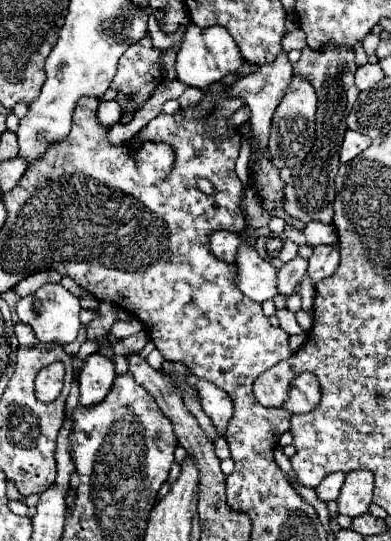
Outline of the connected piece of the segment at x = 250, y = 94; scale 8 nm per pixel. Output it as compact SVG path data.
M286 52L278 54L278 58L272 64L264 64L260 66L254 74L248 74L244 78L240 78L236 84L232 84L230 88L230 96L242 96L246 100L246 104L252 110L252 124L254 124L254 140L256 140L256 148L250 158L252 162L266 152L268 148L268 140L270 140L270 124L272 124L272 116L274 116L274 108L278 106L278 100L282 100L286 88L290 88L290 80L292 80L294 72L292 72L292 64L286 58Z

